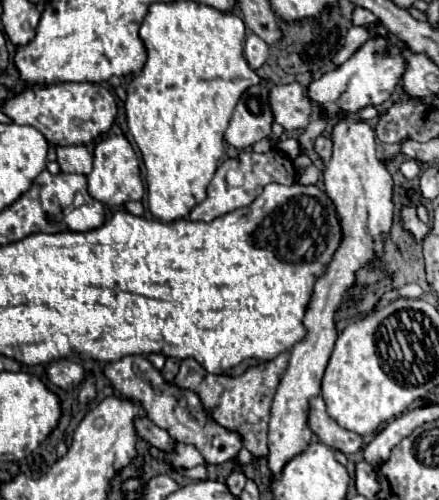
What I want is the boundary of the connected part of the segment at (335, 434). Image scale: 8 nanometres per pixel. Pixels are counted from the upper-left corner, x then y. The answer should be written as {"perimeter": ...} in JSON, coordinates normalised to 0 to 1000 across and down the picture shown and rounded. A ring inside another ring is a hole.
{"perimeter":[[[727,790],[704,798],[704,854],[727,874],[731,886],[740,886],[740,890],[749,890],[749,894],[759,894],[768,902],[781,902],[786,910],[813,906],[822,898],[822,890],[827,890],[827,878],[818,886],[818,870],[813,866],[772,854],[745,830],[740,806],[736,806],[736,798]]]}

